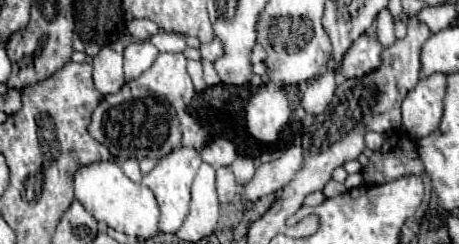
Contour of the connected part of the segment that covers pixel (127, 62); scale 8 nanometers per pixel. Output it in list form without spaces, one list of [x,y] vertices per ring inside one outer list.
[[[132,42],[124,50],[124,74],[126,80],[140,76],[158,58],[158,48],[150,42]]]

